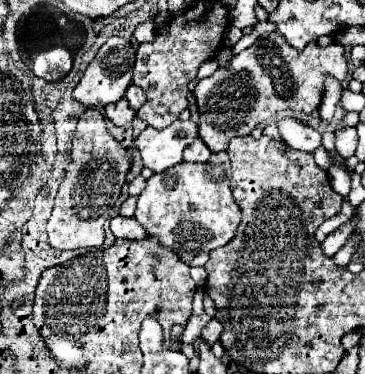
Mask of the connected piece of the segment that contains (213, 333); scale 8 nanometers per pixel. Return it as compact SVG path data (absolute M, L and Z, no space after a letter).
M211 319L211 321L205 325L205 329L203 329L203 333L201 333L201 339L205 339L209 345L213 345L215 341L219 341L221 331L223 331L221 323L219 323L217 319Z

